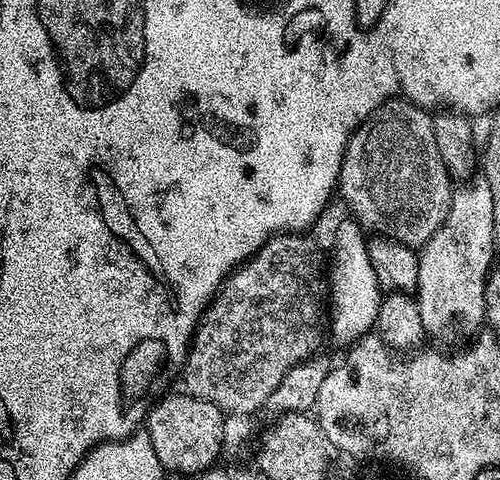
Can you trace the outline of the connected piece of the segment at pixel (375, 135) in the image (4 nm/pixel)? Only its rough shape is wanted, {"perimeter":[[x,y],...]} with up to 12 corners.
{"perimeter":[[401,97],[348,140],[336,190],[363,231],[425,246],[452,179]]}

